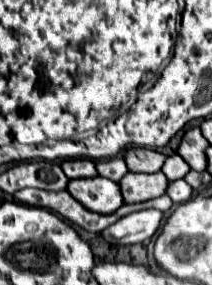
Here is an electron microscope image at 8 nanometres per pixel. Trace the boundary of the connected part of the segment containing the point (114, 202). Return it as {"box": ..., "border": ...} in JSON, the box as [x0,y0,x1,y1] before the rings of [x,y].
{"box":[67,176,123,214],"border":[[[103,176],[69,180],[67,192],[73,194],[73,198],[81,202],[87,210],[93,210],[99,214],[113,214],[123,204],[117,182]]]}

